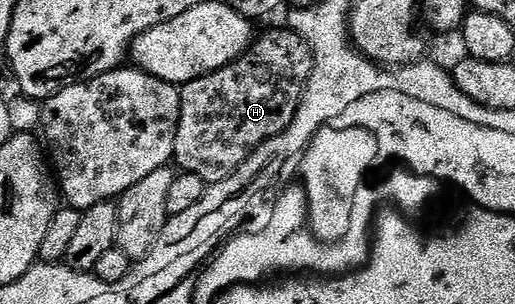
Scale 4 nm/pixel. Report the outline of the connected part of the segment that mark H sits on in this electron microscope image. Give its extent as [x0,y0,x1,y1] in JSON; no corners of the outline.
[172,29,314,184]

